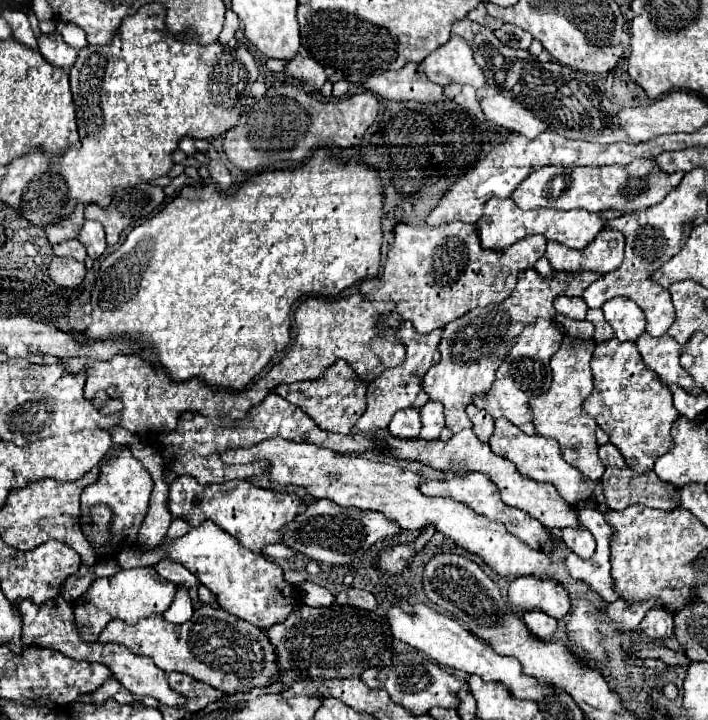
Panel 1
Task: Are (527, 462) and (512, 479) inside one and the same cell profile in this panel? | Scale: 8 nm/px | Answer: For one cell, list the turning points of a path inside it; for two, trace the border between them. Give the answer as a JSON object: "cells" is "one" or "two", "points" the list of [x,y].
{"cells":"two","points":[[497,455],[514,463],[517,471],[520,471],[524,476],[546,483]]}

